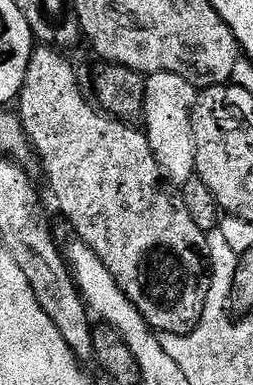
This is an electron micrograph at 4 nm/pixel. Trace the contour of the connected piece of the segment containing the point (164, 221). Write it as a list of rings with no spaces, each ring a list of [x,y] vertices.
[[[54,47],[35,48],[24,75],[16,116],[26,132],[33,156],[42,160],[42,169],[50,180],[50,193],[59,211],[78,232],[75,233],[77,240],[96,251],[120,291],[124,291],[150,328],[158,333],[190,333],[200,323],[208,303],[206,296],[210,293],[208,257],[204,252],[206,233],[192,223],[192,215],[188,215],[188,207],[184,207],[181,196],[162,189],[162,171],[152,155],[145,132],[107,115],[91,98],[90,102],[82,94],[78,73],[65,55]]]

